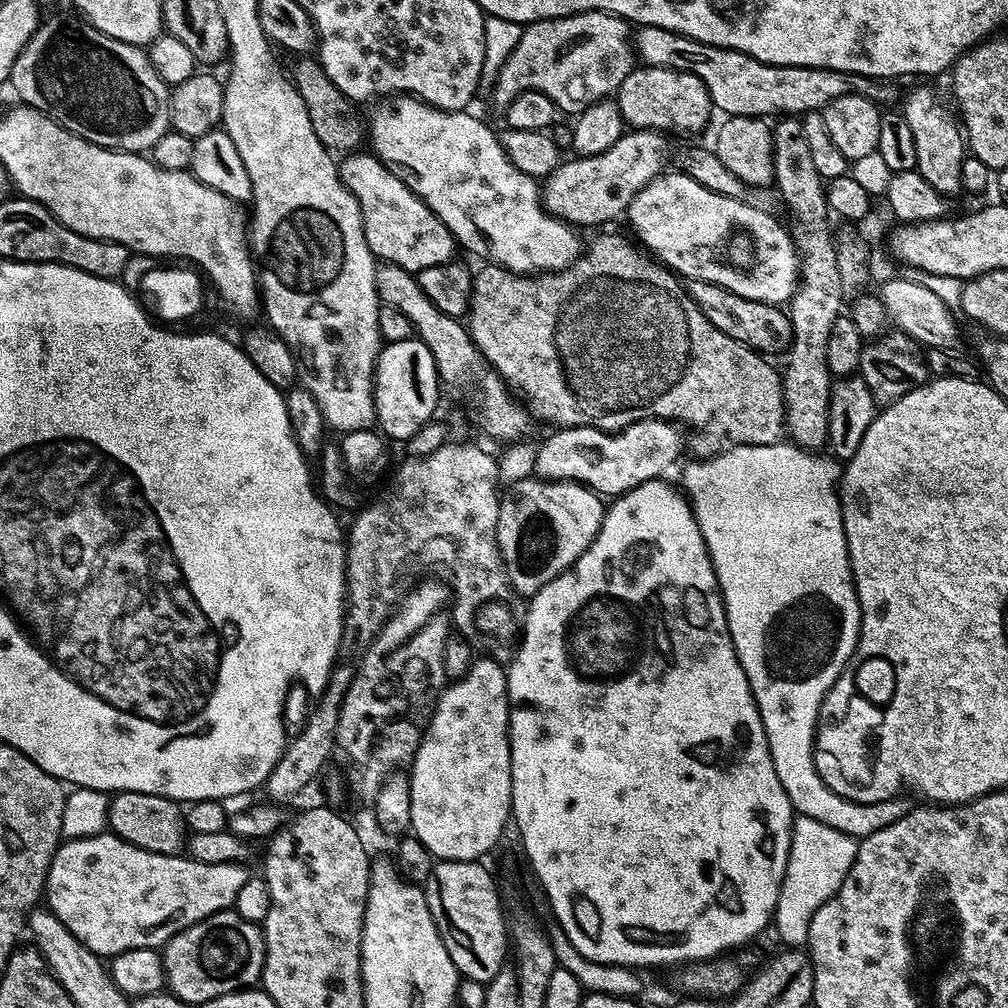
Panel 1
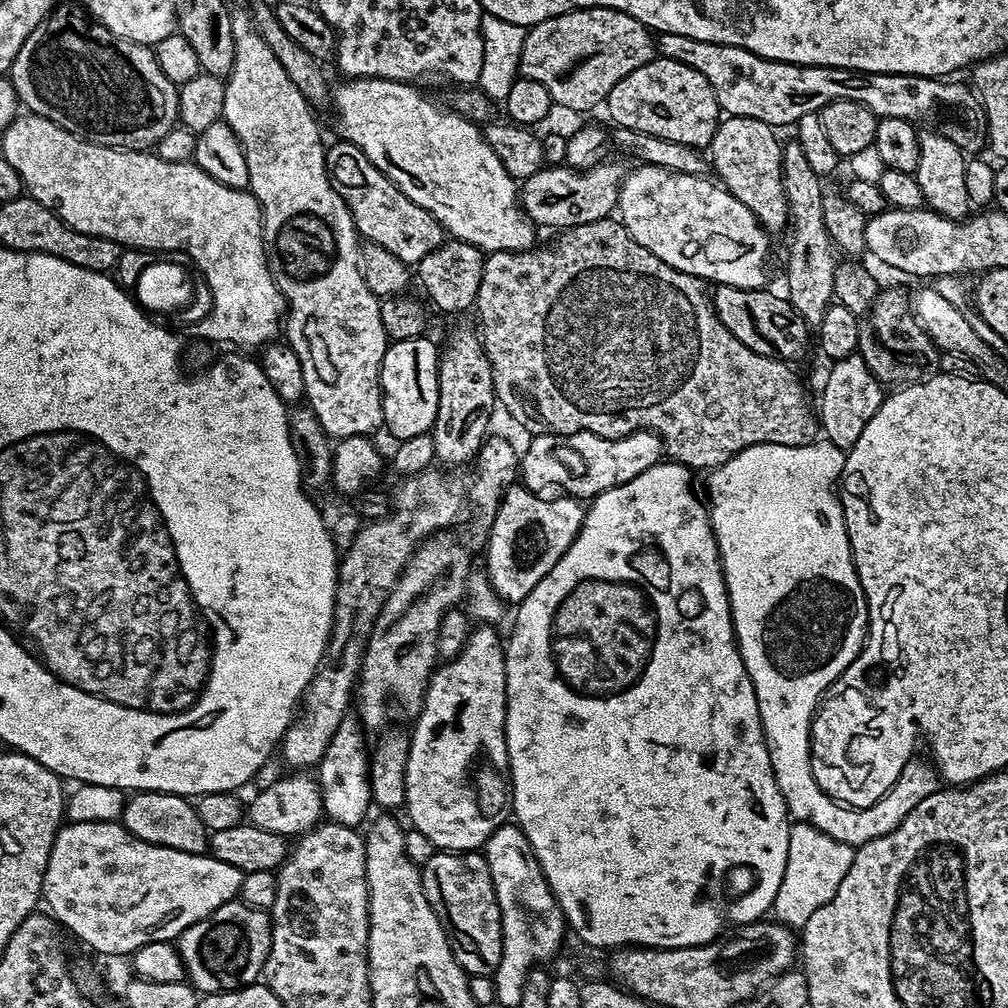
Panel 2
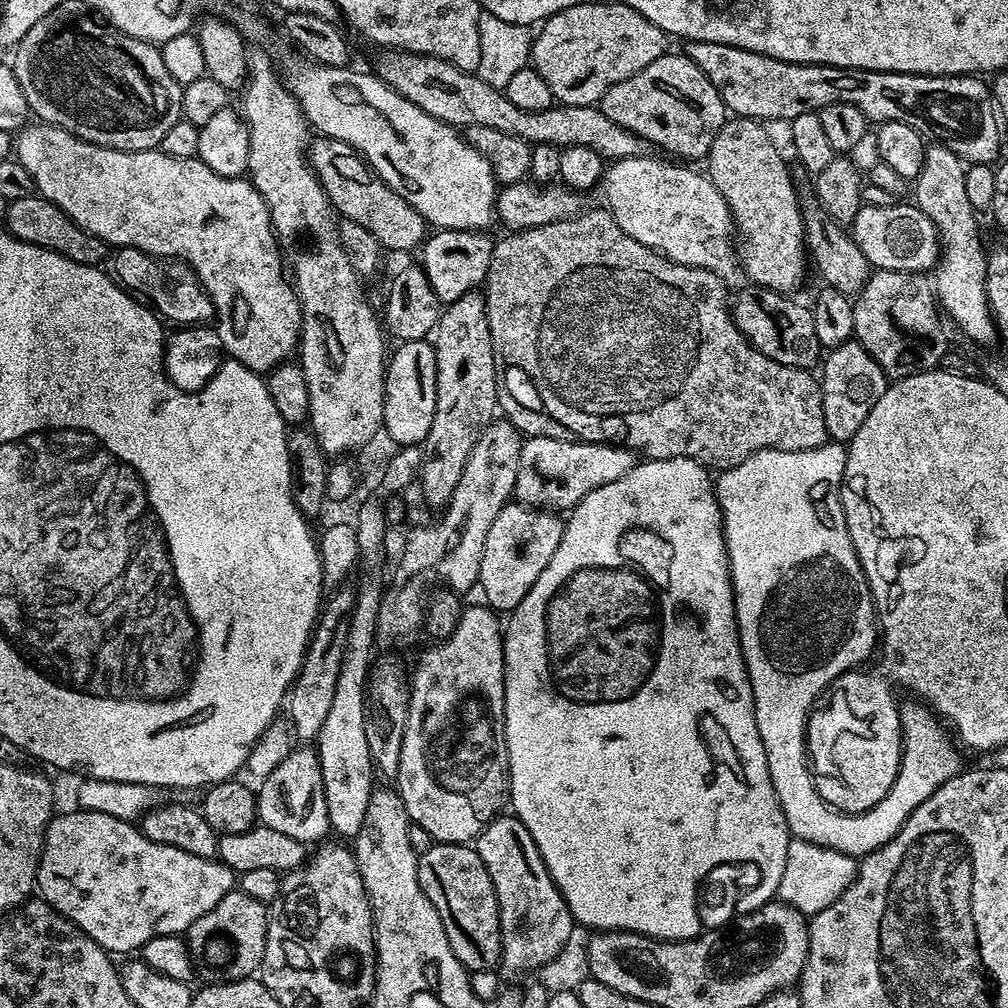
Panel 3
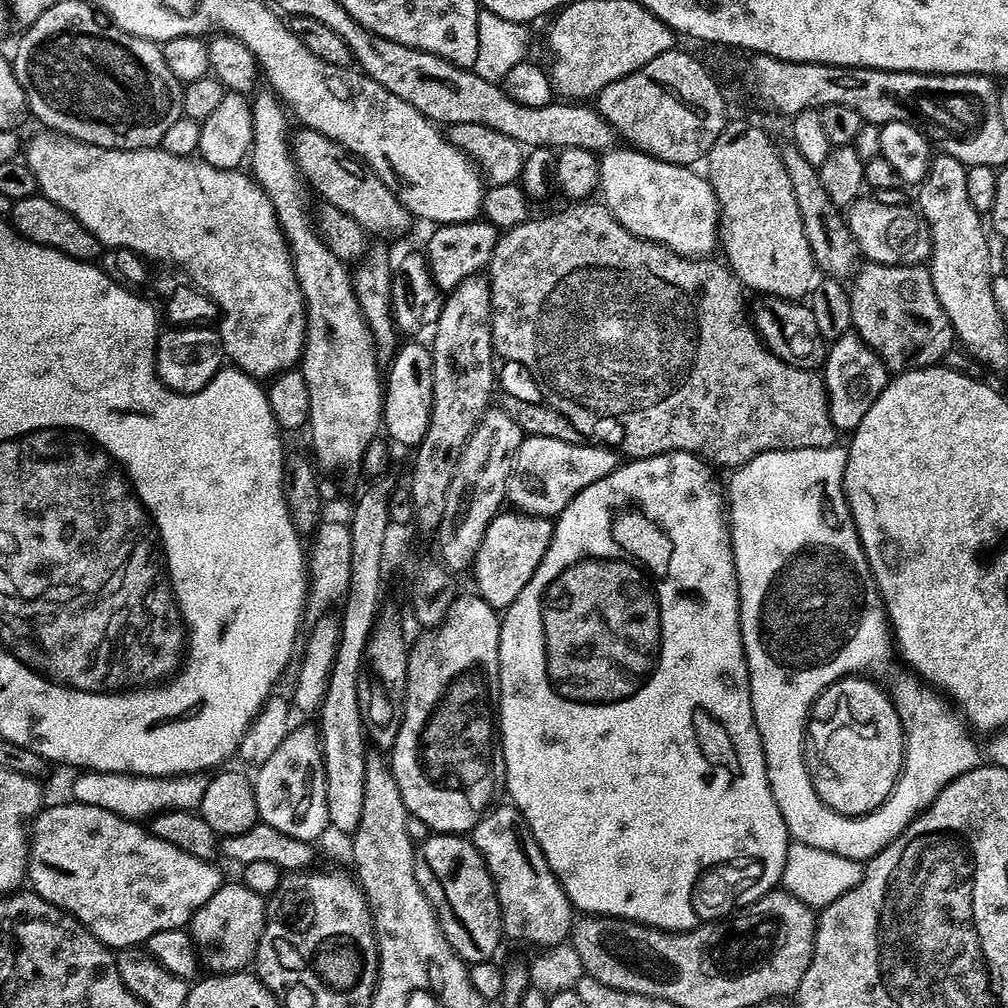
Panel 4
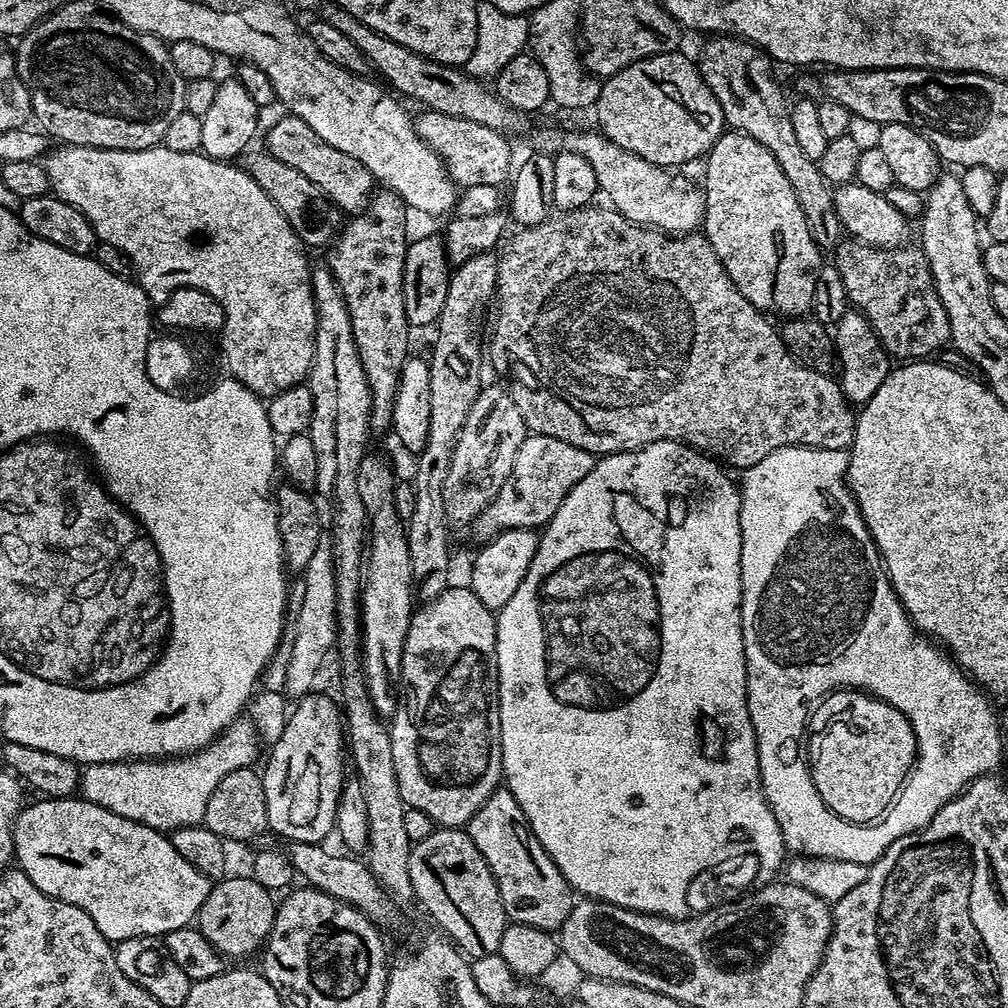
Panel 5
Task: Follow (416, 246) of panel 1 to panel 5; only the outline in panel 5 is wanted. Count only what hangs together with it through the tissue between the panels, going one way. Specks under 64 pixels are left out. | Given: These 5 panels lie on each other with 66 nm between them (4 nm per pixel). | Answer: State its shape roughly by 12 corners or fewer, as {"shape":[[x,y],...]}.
{"shape":[[284,114],[266,150],[322,189],[341,213],[367,209],[366,166]]}

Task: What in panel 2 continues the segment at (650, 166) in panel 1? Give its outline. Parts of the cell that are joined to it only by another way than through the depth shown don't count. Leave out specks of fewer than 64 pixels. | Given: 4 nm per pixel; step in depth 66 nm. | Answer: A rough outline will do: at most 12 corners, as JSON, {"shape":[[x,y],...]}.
{"shape":[[539,168],[525,217],[555,230],[609,219],[626,168]]}

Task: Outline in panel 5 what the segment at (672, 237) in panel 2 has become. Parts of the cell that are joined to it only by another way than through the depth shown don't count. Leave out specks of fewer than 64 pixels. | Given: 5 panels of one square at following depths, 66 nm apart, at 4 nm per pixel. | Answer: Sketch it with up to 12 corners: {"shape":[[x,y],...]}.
{"shape":[[599,130],[534,138],[582,154],[631,224],[692,234],[704,194],[684,176],[614,146]]}

